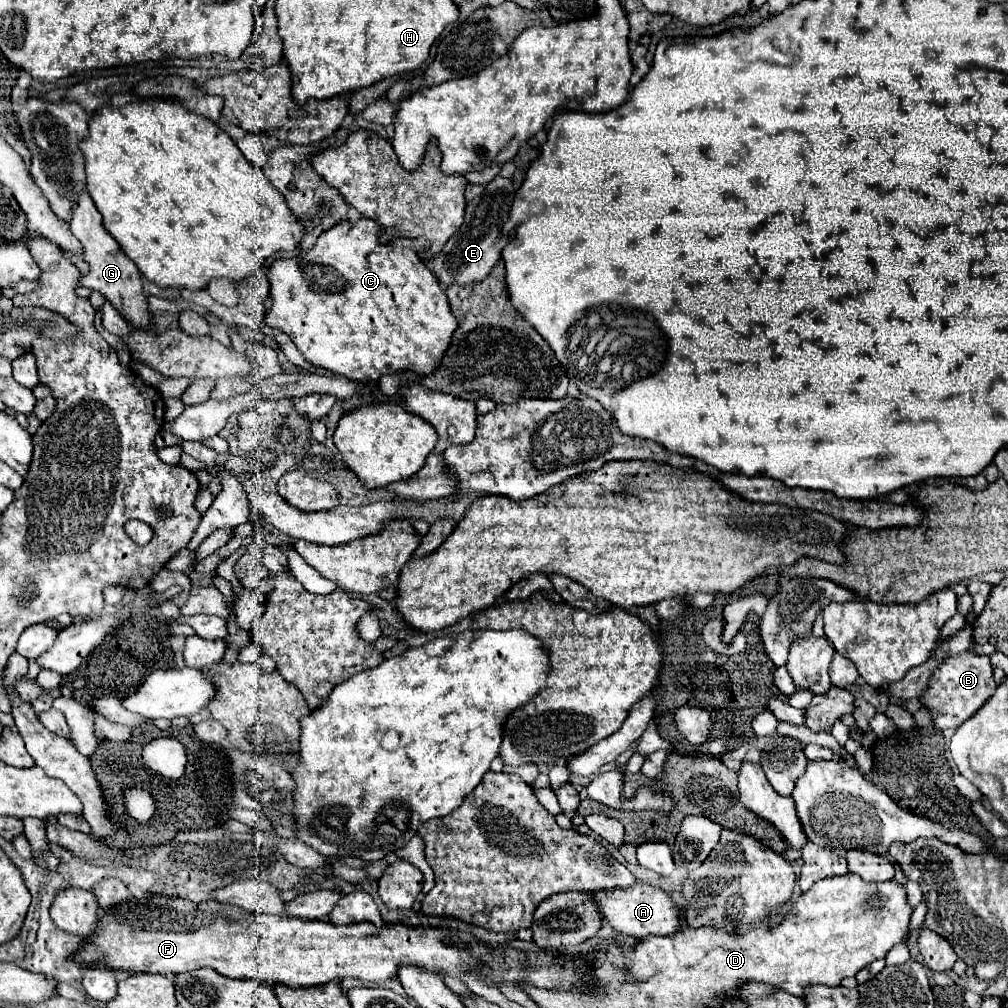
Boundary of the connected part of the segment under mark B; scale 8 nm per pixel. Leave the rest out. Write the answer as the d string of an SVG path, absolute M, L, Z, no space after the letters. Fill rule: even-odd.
M959 653L949 655L941 659L941 663L935 667L935 673L931 675L929 687L925 691L933 691L931 699L927 703L927 709L931 713L935 729L955 729L963 721L967 721L971 715L977 713L977 709L995 693L997 683L993 679L991 663L987 655L975 655L975 653Z

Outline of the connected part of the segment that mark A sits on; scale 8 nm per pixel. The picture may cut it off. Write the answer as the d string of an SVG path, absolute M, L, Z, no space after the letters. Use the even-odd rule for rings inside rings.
M633 885L627 889L605 889L595 893L595 901L599 903L599 909L605 917L605 921L635 939L641 939L645 935L671 935L681 929L681 915L685 911L671 899L671 895L665 889L653 887L653 885Z

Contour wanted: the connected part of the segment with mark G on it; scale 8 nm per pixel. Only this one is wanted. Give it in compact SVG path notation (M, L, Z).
M83 193L75 201L73 219L71 219L71 233L79 239L79 243L83 247L83 259L89 265L89 275L81 276L79 284L83 287L99 291L117 309L117 313L123 319L127 319L135 329L151 331L153 313L149 311L149 305L147 305L147 295L143 291L141 273L139 273L137 265L131 259L127 259L127 255L123 255L119 251L119 243L111 235L105 233L101 215L99 215L95 203L91 201L89 193Z

